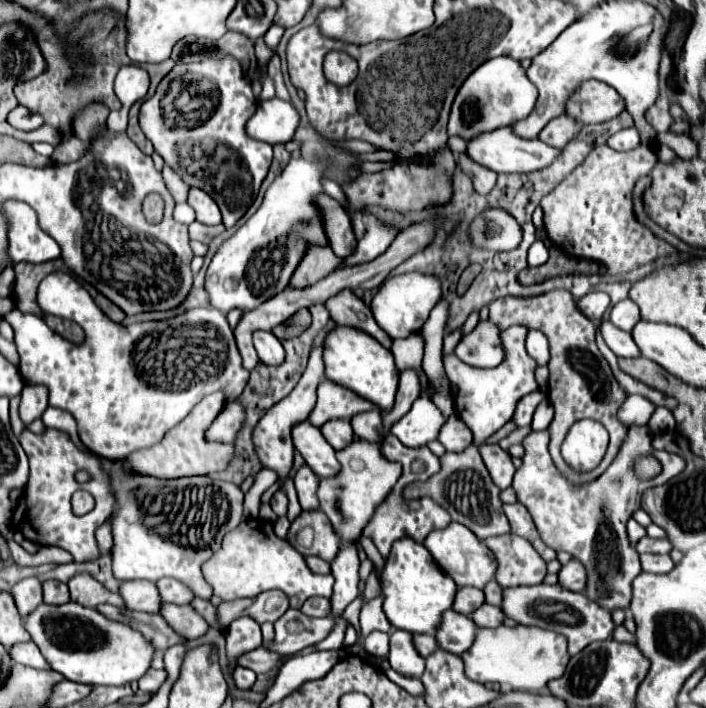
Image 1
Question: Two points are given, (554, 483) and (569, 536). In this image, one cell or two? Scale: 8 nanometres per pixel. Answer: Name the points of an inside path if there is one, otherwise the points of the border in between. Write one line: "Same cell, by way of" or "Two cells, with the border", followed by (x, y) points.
Same cell, by way of (566, 509)

